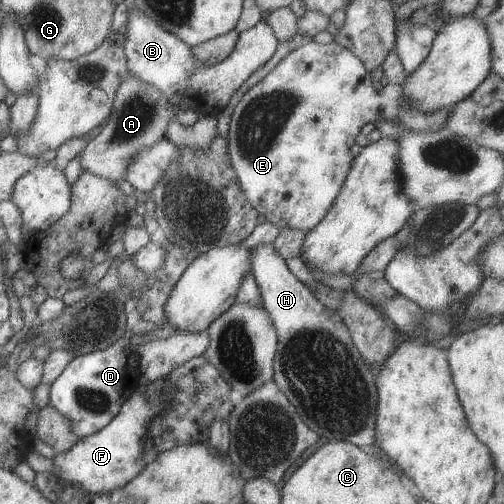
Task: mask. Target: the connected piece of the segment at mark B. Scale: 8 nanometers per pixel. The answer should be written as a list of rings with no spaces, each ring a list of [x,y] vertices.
[[[134,5],[127,12],[123,52],[128,72],[160,90],[172,107],[191,108],[198,115],[203,113],[216,117],[227,104],[231,94],[253,71],[263,66],[277,48],[277,37],[261,18],[251,28],[238,34],[236,43],[232,46],[233,50],[225,60],[204,67],[194,62],[189,52],[190,46],[179,40],[178,36],[167,32]]]

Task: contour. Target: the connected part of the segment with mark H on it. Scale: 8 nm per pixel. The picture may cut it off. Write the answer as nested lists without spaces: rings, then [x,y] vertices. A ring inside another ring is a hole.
[[[271,243],[250,249],[250,271],[277,335],[272,381],[295,407],[307,428],[318,437],[355,446],[373,444],[378,400],[375,378],[352,343],[341,317],[313,296],[287,268]],[[335,376],[343,376],[343,382],[337,382]]]

